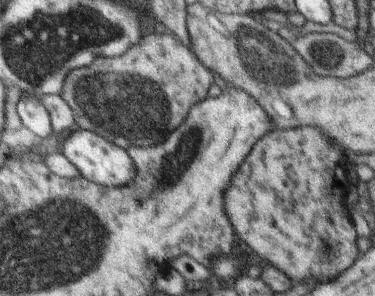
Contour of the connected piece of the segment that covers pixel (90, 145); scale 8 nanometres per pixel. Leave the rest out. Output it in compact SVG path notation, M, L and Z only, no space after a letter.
M80 128L71 133L63 144L63 153L78 168L82 176L95 183L102 184L110 189L122 189L124 187L132 187L132 182L137 180L139 176L139 166L136 164L135 158L131 155L129 149L117 145L113 141L109 141L108 137L101 135L100 132L92 132L91 130Z

